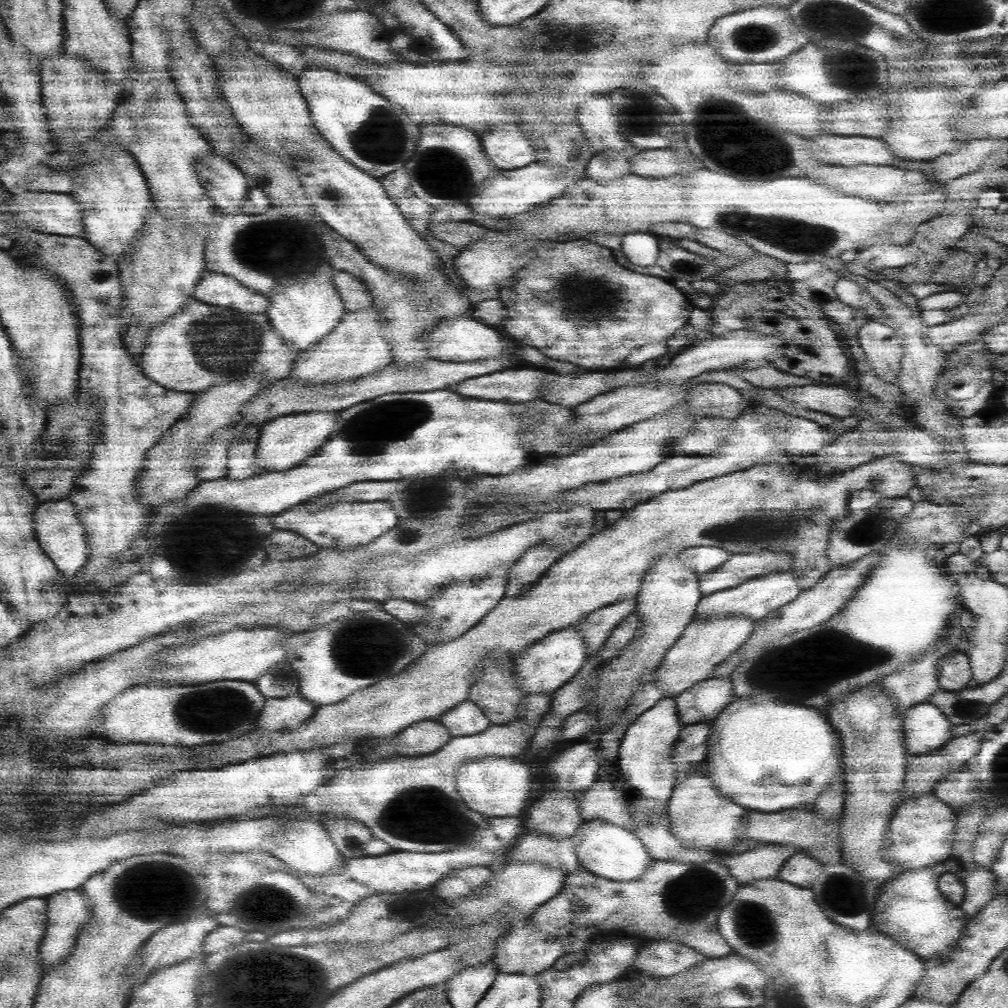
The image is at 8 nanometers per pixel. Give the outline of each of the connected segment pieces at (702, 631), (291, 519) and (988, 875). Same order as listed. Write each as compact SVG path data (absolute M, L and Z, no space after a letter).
M737 615L728 618L708 618L692 620L684 629L681 637L667 650L655 672L655 682L663 697L680 695L698 682L711 679L711 674L726 657L736 652L753 634L754 619Z
M346 502L336 506L294 506L270 518L274 528L278 530L292 530L322 548L348 550L358 546L369 545L378 536L386 534L398 524L398 516L388 502Z
M978 865L961 879L965 893L958 907L971 917L979 913L996 896L997 877L990 869Z

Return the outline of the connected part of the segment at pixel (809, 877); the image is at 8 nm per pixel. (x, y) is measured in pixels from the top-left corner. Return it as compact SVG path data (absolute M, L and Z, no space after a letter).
M795 852L791 853L791 857L780 869L778 878L786 880L790 884L810 889L822 868L823 865L815 857Z

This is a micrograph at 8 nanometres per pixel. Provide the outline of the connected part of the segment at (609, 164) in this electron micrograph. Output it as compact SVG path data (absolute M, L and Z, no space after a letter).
M618 150L600 151L598 156L590 160L586 170L586 176L596 181L612 180L625 174L630 174L630 164L628 158L624 158L624 154Z

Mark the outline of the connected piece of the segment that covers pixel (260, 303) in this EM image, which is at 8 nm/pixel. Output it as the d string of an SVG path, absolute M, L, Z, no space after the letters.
M204 272L195 283L192 297L216 306L234 306L246 312L267 312L268 298L240 284L238 279L226 274Z

